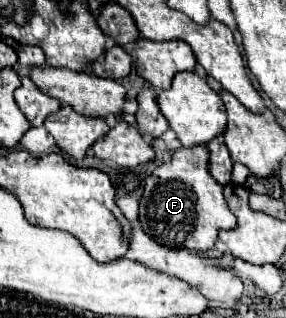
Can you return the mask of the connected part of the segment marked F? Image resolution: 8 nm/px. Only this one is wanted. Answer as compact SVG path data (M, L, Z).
M205 145L179 149L171 163L159 165L145 181L145 193L139 205L143 231L159 245L185 247L191 251L209 251L215 247L221 229L235 229L237 219L223 197L223 185L209 175L209 151Z

